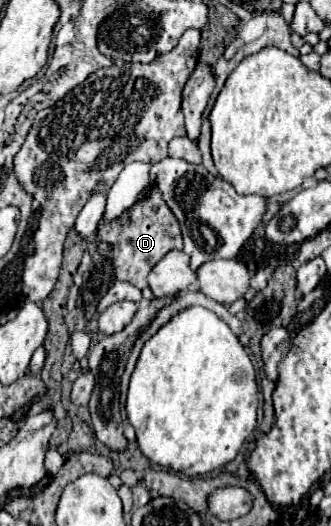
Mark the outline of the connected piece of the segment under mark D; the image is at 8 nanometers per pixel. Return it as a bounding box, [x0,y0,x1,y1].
[98,187,182,289]

